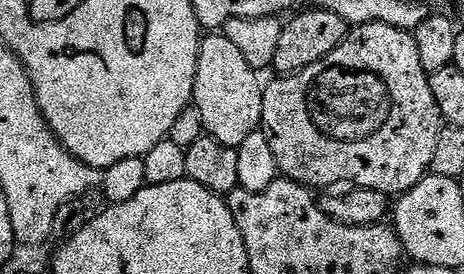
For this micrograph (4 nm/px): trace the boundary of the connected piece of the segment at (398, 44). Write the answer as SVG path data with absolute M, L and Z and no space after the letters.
M366 23L360 27L354 28L353 33L348 34L345 42L338 47L333 53L329 53L323 60L319 63L314 63L309 65L304 69L304 71L298 71L296 75L288 75L286 77L275 77L272 78L272 83L269 82L263 88L263 122L261 124L261 130L267 134L269 137L269 149L273 149L273 157L277 157L277 165L279 166L280 176L289 178L295 183L301 183L304 187L308 189L316 189L315 187L331 187L334 183L343 183L348 179L351 185L358 185L363 189L370 189L373 191L382 191L384 196L387 197L398 197L406 192L412 191L413 188L423 180L424 175L431 171L431 162L433 161L433 153L437 153L437 141L441 137L441 133L445 129L445 124L443 121L443 114L439 112L439 106L437 101L433 97L433 89L431 88L431 81L428 76L427 70L421 65L421 53L417 53L417 41L415 40L414 34L411 33L384 33L385 28L382 23Z

